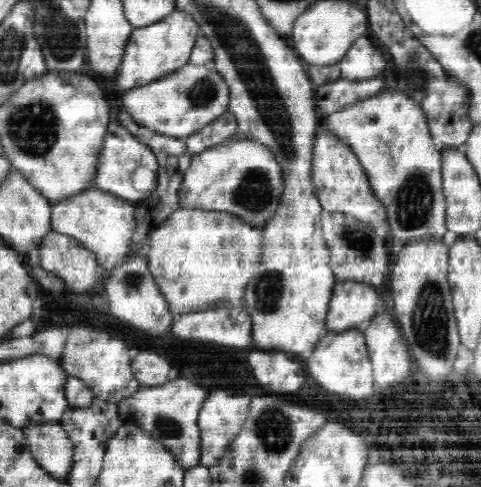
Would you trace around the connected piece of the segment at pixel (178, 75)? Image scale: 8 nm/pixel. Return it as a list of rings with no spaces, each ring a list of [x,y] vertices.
[[[214,62],[188,63],[146,86],[138,86],[122,94],[123,108],[134,122],[172,138],[185,138],[197,133],[229,110],[230,85],[217,71]]]

